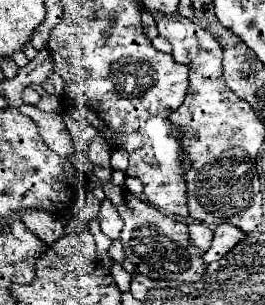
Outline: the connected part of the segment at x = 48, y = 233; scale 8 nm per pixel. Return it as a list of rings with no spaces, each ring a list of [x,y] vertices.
[[[43,210],[27,212],[23,216],[23,224],[31,228],[31,232],[35,232],[35,236],[39,236],[39,240],[43,240],[49,246],[63,236],[63,222],[55,220],[51,214],[45,214]]]

